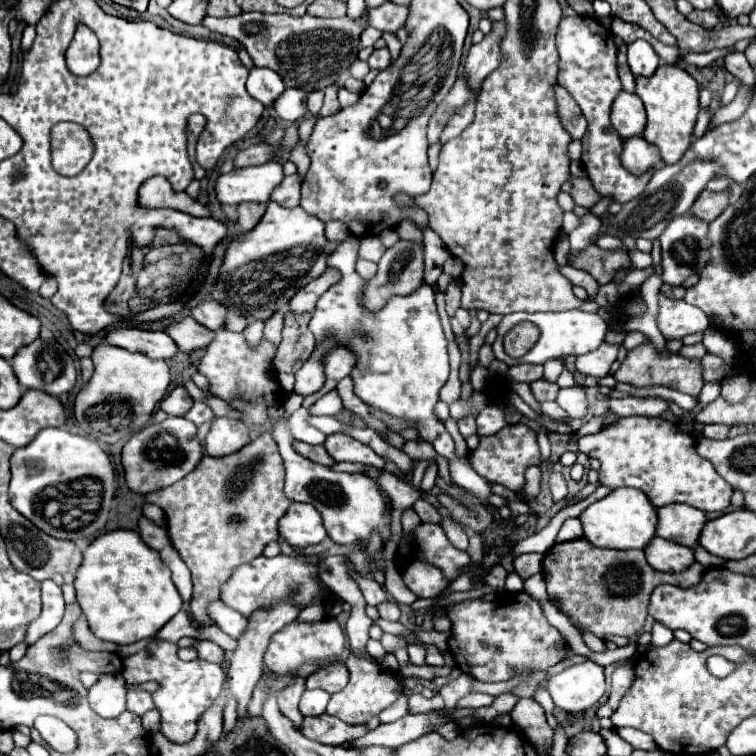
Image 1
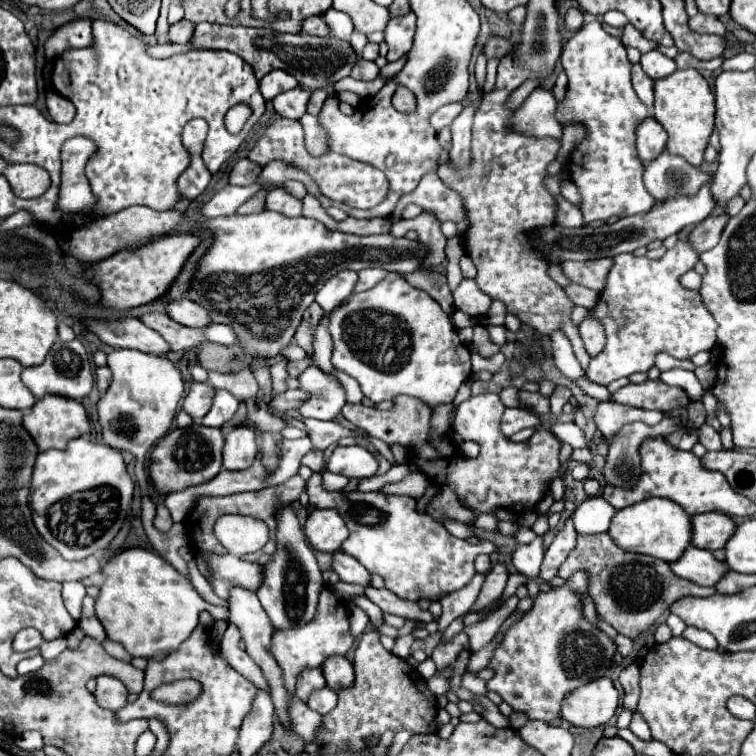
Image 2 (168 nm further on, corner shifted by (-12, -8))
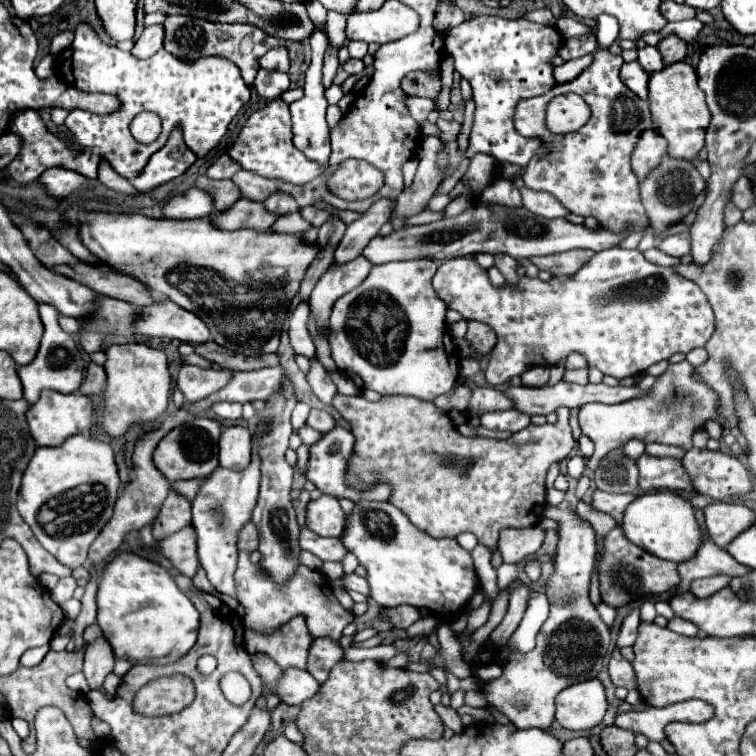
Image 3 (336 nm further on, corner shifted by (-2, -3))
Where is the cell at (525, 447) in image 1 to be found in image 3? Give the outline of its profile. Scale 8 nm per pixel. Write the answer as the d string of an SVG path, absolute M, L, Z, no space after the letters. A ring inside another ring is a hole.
M336 393L332 401L334 409L350 423L350 431L356 437L356 449L350 461L348 481L356 487L370 485L376 475L394 485L390 501L404 511L410 521L432 537L456 537L462 531L470 531L480 543L494 549L498 543L498 531L504 527L530 527L536 525L544 509L544 479L548 467L554 461L562 461L574 447L569 424L570 410L559 407L556 425L528 425L510 439L488 439L488 437L464 437L452 427L446 413L434 407L430 401L416 397L384 395L380 401L370 403L364 397L346 397Z

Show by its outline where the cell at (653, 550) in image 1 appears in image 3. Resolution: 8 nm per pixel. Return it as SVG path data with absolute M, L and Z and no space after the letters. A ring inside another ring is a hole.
M706 541L698 547L692 559L678 563L678 573L682 577L680 591L688 591L690 583L700 577L712 577L712 575L722 575L722 573L730 577L738 577L748 571L750 569L746 569L746 565L738 565L738 561L734 561L726 553L726 549L714 545L712 541Z

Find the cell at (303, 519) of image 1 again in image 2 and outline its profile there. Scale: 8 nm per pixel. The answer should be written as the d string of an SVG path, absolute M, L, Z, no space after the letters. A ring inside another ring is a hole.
M316 508L306 520L304 532L308 542L320 552L336 552L342 542L348 538L348 528L340 518L338 510L332 508Z

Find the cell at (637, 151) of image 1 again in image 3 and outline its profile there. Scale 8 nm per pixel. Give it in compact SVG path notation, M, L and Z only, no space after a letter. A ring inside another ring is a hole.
M668 155L662 157L662 161L648 173L648 177L640 183L640 197L642 197L642 205L646 209L646 215L650 219L650 225L654 229L654 233L662 231L664 227L682 221L682 217L686 213L690 213L692 201L696 199L696 195L700 195L704 191L706 183L700 177L700 173L694 169L694 165L690 161L684 159L672 159Z

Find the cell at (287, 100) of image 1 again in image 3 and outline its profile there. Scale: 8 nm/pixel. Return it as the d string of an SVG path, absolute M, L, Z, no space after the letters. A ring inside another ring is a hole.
M260 69L254 79L254 89L258 91L260 97L264 97L268 101L282 97L282 93L288 91L288 85L290 85L290 81L288 81L286 73L270 73L264 69Z

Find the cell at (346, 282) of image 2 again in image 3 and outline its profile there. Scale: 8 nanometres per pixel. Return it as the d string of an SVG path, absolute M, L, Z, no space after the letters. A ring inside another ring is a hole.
M384 199L384 201L376 201L370 207L370 211L366 211L358 221L350 223L346 227L340 245L334 251L332 265L346 265L348 261L356 259L364 249L366 241L370 241L370 237L374 237L380 231L380 227L390 219L390 215L392 215L390 199Z

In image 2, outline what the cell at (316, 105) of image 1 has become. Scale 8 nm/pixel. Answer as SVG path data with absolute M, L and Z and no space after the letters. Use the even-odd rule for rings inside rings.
M314 90L312 96L310 96L310 100L308 100L308 108L306 108L306 110L308 110L310 114L318 114L318 112L322 110L322 104L324 104L326 96L328 96L326 90Z

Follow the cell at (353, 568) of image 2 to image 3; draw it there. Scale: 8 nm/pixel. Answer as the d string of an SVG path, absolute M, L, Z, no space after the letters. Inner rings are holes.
M306 527L300 533L300 545L302 545L302 549L314 553L322 561L342 561L348 553L340 539L318 537L316 533L310 533Z

